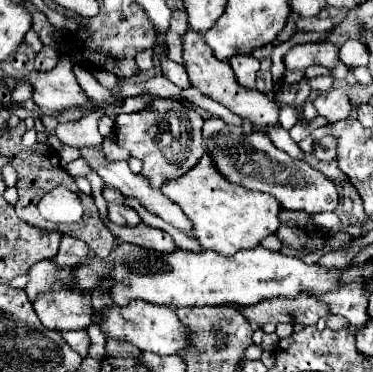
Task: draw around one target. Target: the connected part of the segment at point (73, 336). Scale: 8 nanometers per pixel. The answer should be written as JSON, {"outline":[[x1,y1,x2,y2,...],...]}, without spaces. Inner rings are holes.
{"outline":[[73,330,73,332,61,332,65,342,79,354,79,356,87,356,89,350,89,336,85,330]]}

